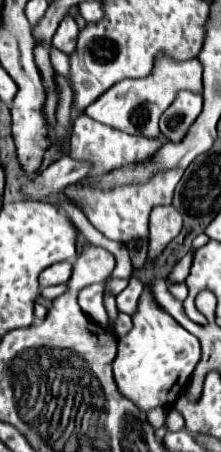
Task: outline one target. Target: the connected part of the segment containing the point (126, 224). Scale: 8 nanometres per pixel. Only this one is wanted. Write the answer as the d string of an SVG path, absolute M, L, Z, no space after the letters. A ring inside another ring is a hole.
M167 171L167 173L161 173L143 185L117 187L111 191L87 191L87 195L83 195L83 199L75 199L75 201L83 205L83 211L95 229L99 229L107 239L115 239L115 241L125 243L135 237L147 237L147 233L149 233L147 221L149 221L151 209L157 205L171 203L175 185L179 183L181 175L183 175L183 171Z

